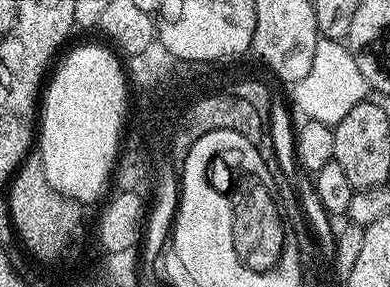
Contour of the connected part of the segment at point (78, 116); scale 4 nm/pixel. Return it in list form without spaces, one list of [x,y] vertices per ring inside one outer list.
[[[107,45],[104,46],[76,46],[68,55],[65,53],[59,59],[60,67],[58,62],[47,79],[42,94],[42,109],[38,114],[38,132],[44,136],[46,173],[54,176],[60,190],[68,190],[69,195],[75,198],[96,196],[102,185],[102,175],[109,174],[110,151],[122,146],[120,136],[126,123],[130,87],[126,81],[125,67],[120,67],[119,60],[115,58],[117,55]]]

